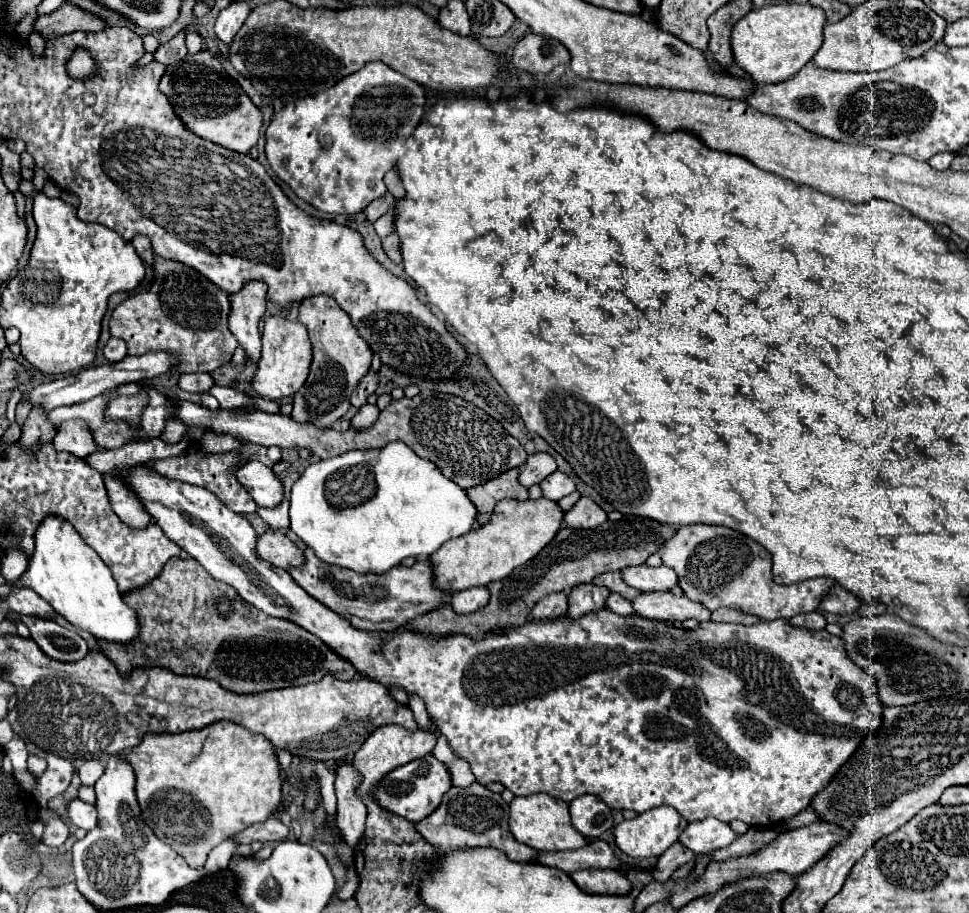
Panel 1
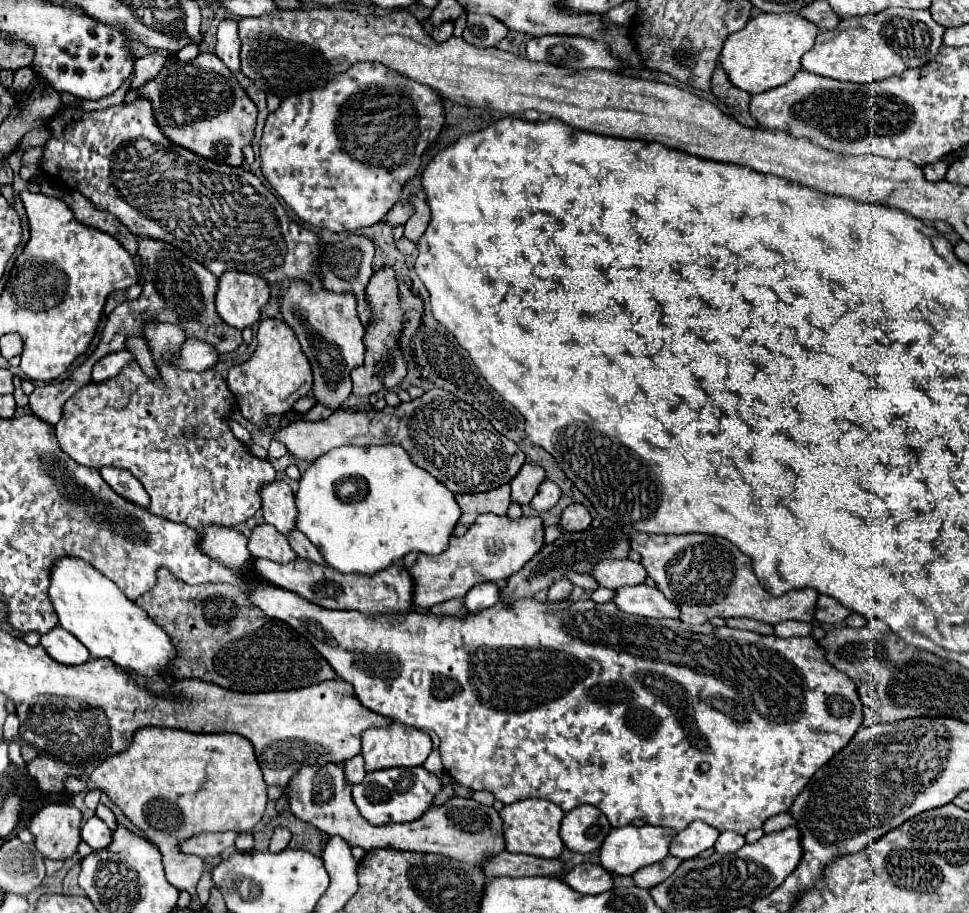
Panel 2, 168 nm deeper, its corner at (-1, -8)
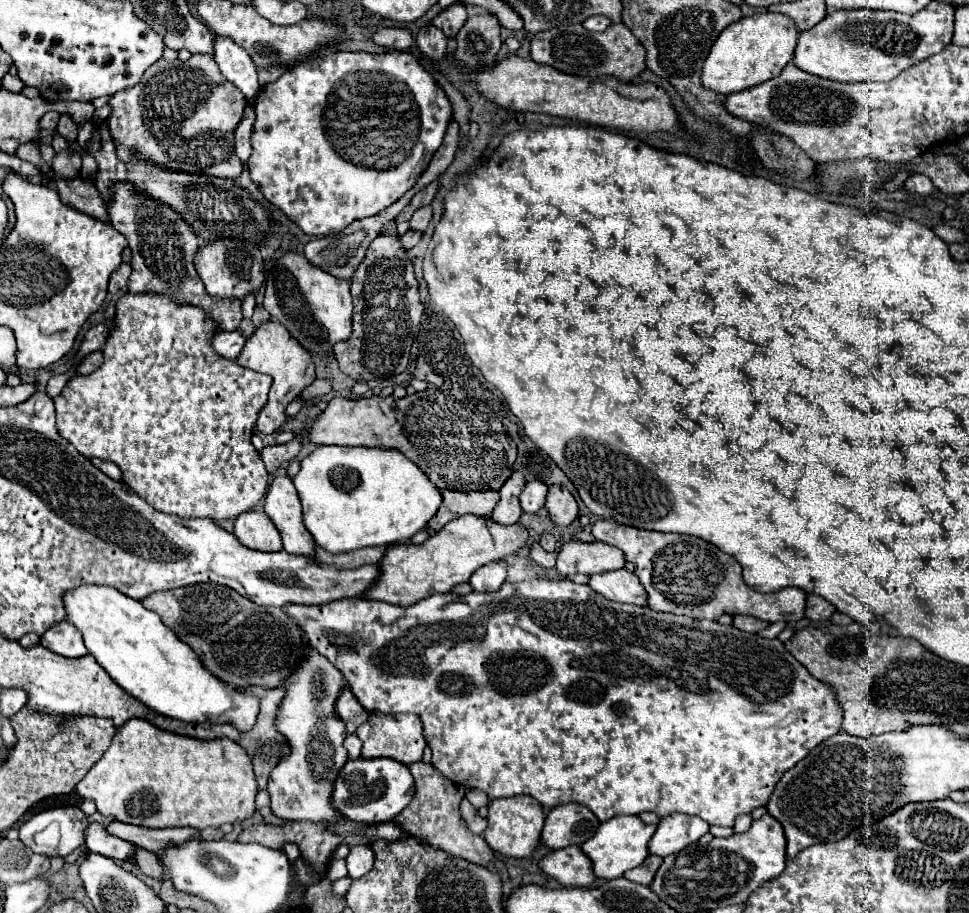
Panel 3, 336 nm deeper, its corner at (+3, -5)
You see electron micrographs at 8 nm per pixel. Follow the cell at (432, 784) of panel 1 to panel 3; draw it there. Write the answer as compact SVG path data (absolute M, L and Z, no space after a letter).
M372 758L372 760L348 760L344 768L340 770L332 800L336 804L336 810L354 820L354 822L388 822L394 820L412 798L408 798L408 792L414 788L414 776L410 774L410 768L402 762L396 762L392 758Z

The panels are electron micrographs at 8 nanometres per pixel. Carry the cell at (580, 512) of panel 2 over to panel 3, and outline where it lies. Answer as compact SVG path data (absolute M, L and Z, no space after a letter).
M550 488L546 508L558 526L570 526L578 518L578 504L566 488Z

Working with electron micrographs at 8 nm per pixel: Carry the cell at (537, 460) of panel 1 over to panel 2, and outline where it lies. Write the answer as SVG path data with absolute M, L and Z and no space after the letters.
M532 463L522 465L518 475L510 481L510 491L512 491L512 503L518 505L528 505L530 499L536 495L540 483L544 481L544 469Z

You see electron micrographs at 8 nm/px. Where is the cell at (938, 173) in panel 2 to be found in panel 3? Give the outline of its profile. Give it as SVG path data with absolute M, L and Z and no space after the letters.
M912 174L904 184L908 192L918 196L930 196L934 192L934 184L926 174Z

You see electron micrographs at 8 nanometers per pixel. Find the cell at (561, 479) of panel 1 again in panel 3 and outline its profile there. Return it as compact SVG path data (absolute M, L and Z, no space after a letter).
M528 482L522 496L520 496L520 504L524 512L538 512L540 508L544 508L546 502L546 494L548 494L548 486L540 484L540 482Z

